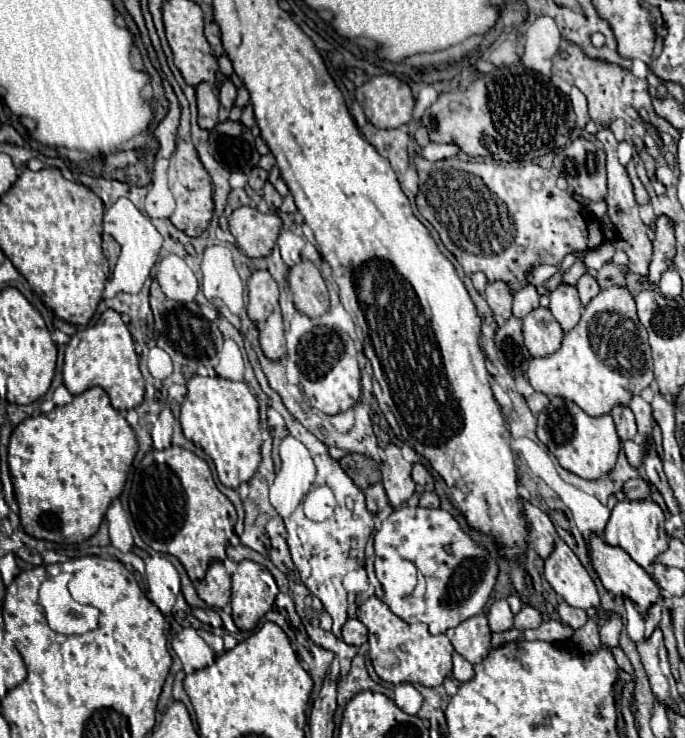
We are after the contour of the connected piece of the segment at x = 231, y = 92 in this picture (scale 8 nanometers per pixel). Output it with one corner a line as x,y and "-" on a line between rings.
226,80
226,82
220,86
218,98
220,98
220,120
226,120
230,108
234,106
234,100
236,100
236,86
234,86
230,80

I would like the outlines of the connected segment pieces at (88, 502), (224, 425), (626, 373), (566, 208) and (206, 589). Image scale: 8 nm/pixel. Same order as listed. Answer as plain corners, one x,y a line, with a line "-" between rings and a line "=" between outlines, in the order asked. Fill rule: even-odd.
100,386
88,388
86,392
74,396
70,404
56,406
50,414
38,414
22,420
14,428
8,446
8,464
14,494
20,506
20,524
30,536
50,542
74,544
88,540
98,532
110,502
120,496
136,452
138,442
130,424
118,410
112,408
108,394
=
192,376
188,380
188,394
180,408
180,424
184,436
200,446
212,460
218,470
218,478
224,486
238,488
242,482
248,482
260,464
260,424
258,424
258,400
244,382
232,382
220,376
=
626,286
600,290
554,354
530,358
526,376
536,392
574,400
590,416
606,414
614,404
628,404
632,394
640,394
654,380
648,334
638,320
632,292
=
420,152
416,154
414,162
420,176
420,192
416,196
418,210
436,228
444,246
454,254
468,276
482,270
490,282
504,280
512,286
512,292
516,292
520,286
524,286
532,266
558,266
568,252
594,250
604,240
598,218
578,204
568,190
558,188
556,174
552,170
538,164
512,168
482,160
460,160
458,156
430,162
=
220,560
210,562
206,576
196,582
196,592
212,608
224,608
230,602
230,574

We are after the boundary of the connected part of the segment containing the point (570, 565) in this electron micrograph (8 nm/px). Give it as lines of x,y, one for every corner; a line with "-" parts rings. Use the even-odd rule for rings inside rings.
560,538
556,540
552,554
544,560
544,578
556,594
574,608
588,610
600,604
596,586
586,568

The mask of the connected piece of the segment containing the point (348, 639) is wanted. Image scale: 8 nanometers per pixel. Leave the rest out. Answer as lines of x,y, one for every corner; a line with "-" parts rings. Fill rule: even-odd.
346,620
342,628
342,640
352,646
362,646
368,640
368,630
360,620

